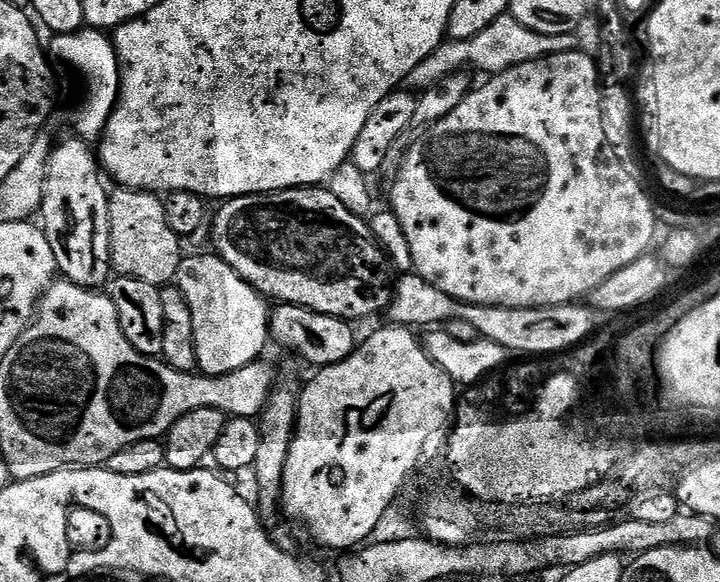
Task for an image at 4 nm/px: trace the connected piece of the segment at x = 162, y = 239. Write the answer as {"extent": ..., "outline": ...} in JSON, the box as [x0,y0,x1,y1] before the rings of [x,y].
{"extent":[108,187,182,286],"outline":[[[117,187],[115,191],[108,198],[113,273],[116,276],[138,278],[138,282],[150,282],[157,286],[171,285],[182,259],[182,240],[174,234],[174,230],[170,230],[166,222],[163,199],[155,192],[133,188]]]}

